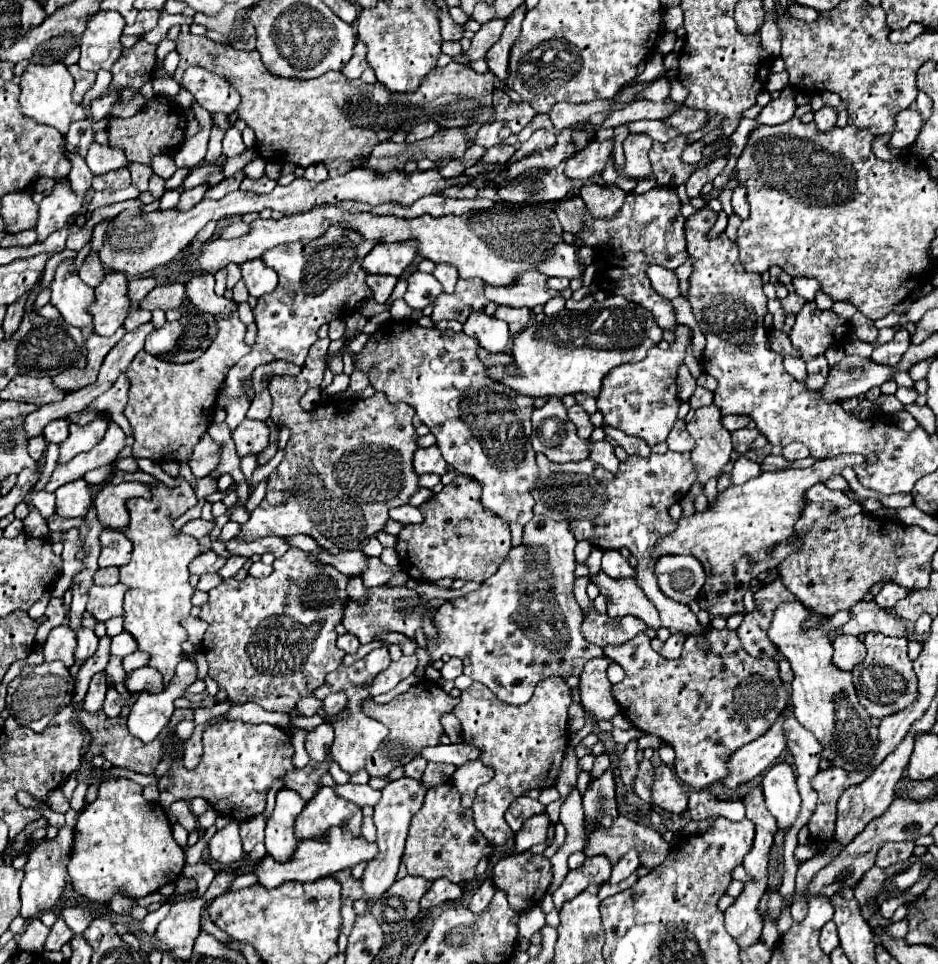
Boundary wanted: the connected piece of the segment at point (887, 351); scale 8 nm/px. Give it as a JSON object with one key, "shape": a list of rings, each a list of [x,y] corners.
{"shape":[[[900,329],[900,331],[896,331],[896,335],[894,335],[894,339],[890,343],[880,345],[872,353],[872,359],[876,363],[898,363],[898,359],[904,355],[908,345],[910,345],[910,335],[908,335],[906,329]]]}

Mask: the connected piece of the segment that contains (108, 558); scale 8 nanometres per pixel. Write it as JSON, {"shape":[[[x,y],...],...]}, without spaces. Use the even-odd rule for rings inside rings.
{"shape":[[[102,531],[100,547],[102,547],[98,559],[100,567],[110,567],[110,565],[122,567],[132,557],[132,541],[118,531]]]}

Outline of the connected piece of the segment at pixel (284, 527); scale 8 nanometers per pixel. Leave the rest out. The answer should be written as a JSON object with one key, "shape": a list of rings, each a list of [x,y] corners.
{"shape":[[[302,371],[296,377],[290,377],[290,375],[272,377],[268,389],[274,401],[270,419],[290,429],[290,439],[286,443],[290,451],[284,451],[282,463],[268,477],[268,487],[278,491],[278,495],[272,497],[266,489],[266,497],[252,511],[250,515],[252,519],[246,525],[242,525],[238,537],[258,539],[266,535],[284,537],[284,535],[304,533],[316,539],[318,545],[324,549],[330,549],[330,547],[356,549],[364,539],[384,529],[386,521],[390,519],[388,511],[392,507],[406,505],[410,497],[420,489],[418,475],[412,467],[412,455],[418,449],[416,439],[414,439],[416,431],[412,427],[414,409],[406,403],[388,403],[382,392],[375,392],[368,399],[354,399],[354,403],[350,403],[350,399],[346,401],[332,399],[326,403],[318,403],[312,411],[304,411],[300,407],[300,399],[304,395]]]}

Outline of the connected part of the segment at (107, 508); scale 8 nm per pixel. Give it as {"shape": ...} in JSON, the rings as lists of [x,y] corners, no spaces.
{"shape":[[[122,481],[118,485],[104,485],[98,495],[94,497],[94,507],[102,525],[108,527],[122,527],[128,523],[128,507],[126,501],[130,497],[150,499],[150,485],[140,481]]]}

